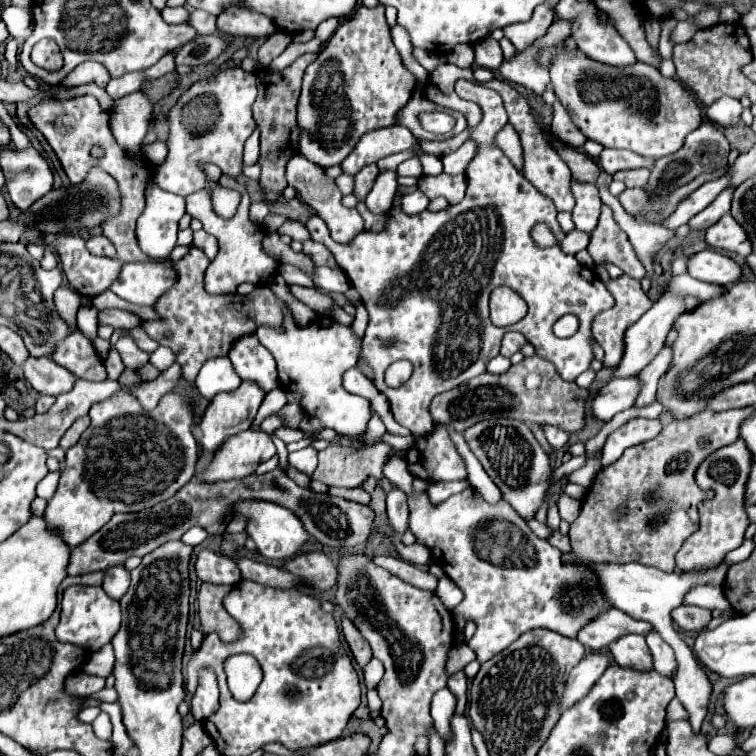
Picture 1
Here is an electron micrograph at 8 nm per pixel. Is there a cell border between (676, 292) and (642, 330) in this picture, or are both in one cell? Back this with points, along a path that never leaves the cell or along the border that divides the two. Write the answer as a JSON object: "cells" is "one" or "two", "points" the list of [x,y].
{"cells":"one","points":[[644,327]]}

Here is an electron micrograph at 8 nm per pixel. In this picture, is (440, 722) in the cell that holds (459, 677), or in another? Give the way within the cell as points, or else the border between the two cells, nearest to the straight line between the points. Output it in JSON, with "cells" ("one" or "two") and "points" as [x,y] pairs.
{"cells":"two","points":[[446,687],[457,697],[455,714]]}

